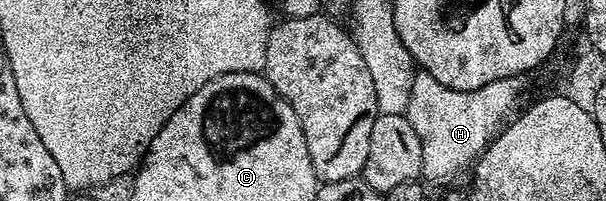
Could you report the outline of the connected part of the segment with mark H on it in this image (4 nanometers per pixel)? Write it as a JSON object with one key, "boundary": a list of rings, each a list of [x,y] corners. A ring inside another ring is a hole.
{"boundary":[[[419,71],[415,83],[411,83],[406,117],[415,128],[415,135],[419,135],[419,147],[423,147],[421,177],[426,182],[443,181],[467,165],[472,166],[506,124],[510,114],[518,108],[521,83],[521,77],[508,77],[487,83],[475,91],[455,91],[443,87],[443,83],[436,81],[431,74]]]}

